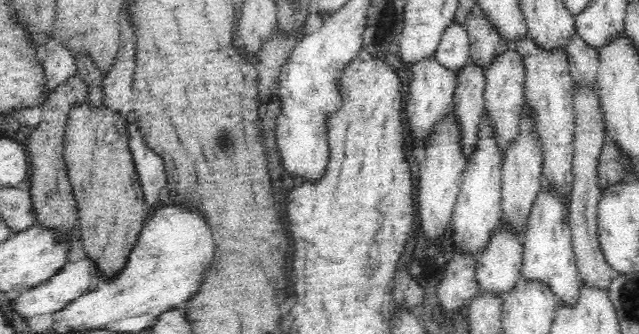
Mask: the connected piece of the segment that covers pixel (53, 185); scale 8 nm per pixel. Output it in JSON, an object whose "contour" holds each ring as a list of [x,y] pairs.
{"contour":[[[78,70],[60,82],[43,103],[40,123],[32,133],[27,146],[29,165],[31,165],[30,194],[34,201],[36,223],[60,228],[62,232],[74,225],[78,219],[78,206],[66,166],[66,129],[70,110],[85,98],[87,93],[88,84]]]}

